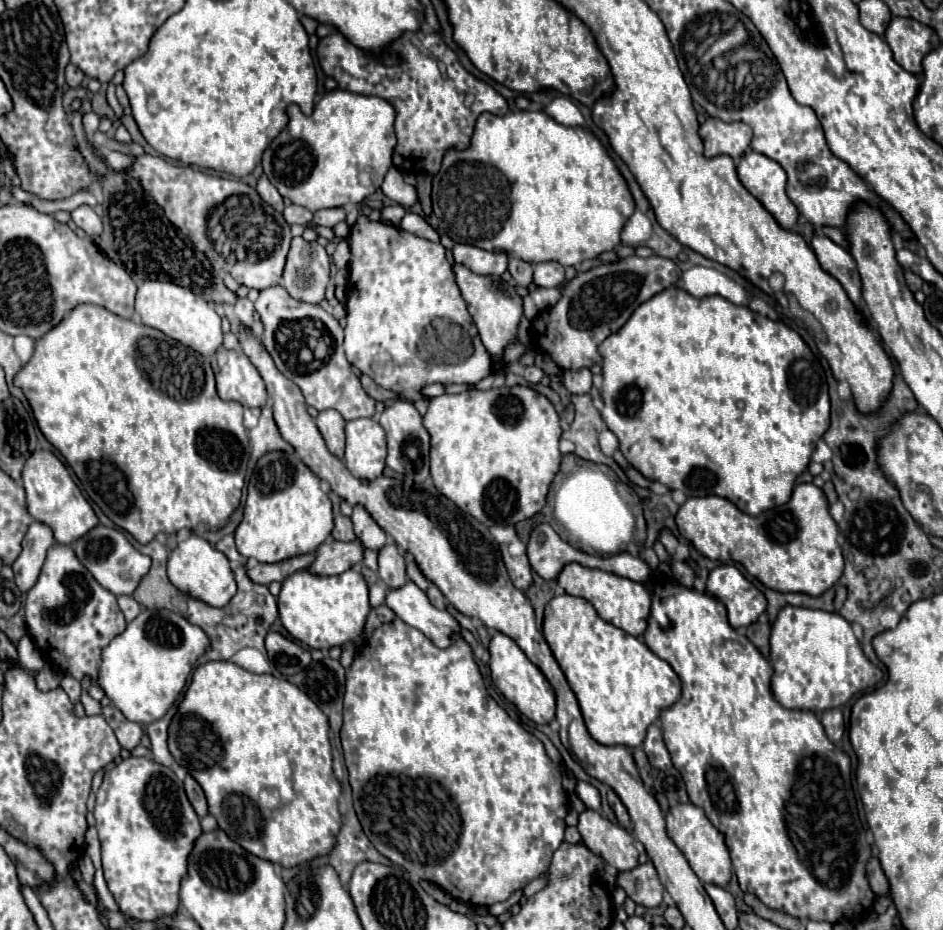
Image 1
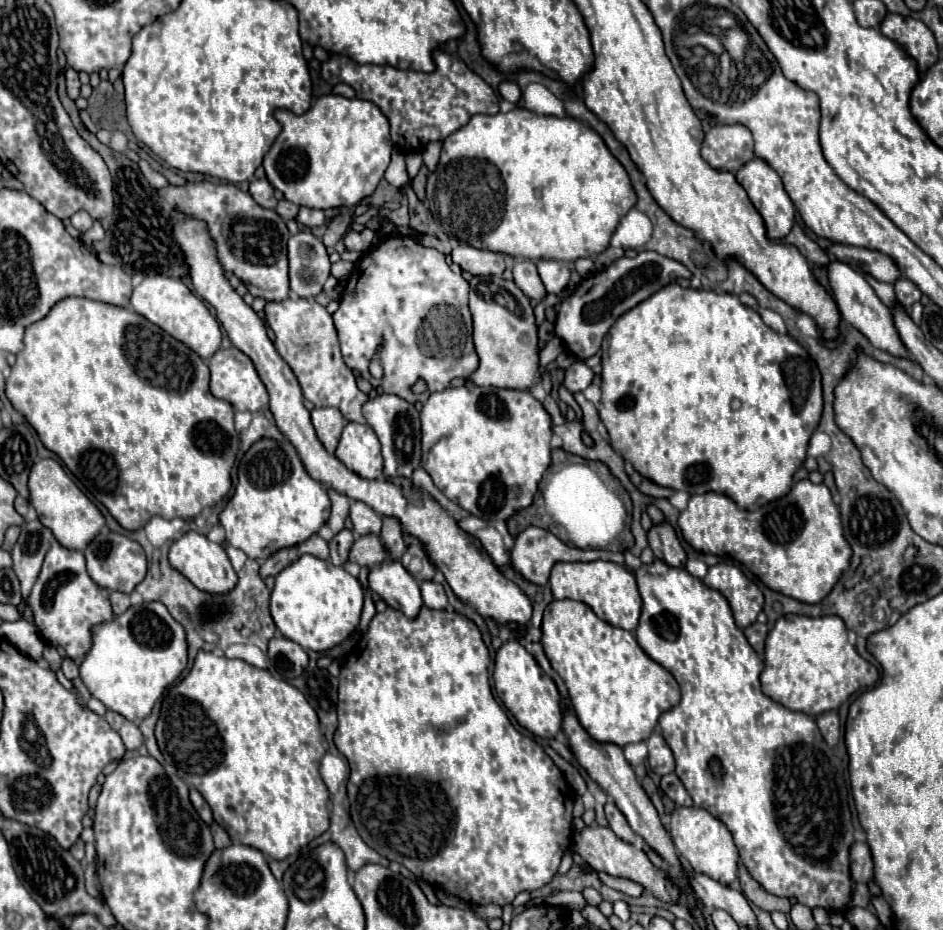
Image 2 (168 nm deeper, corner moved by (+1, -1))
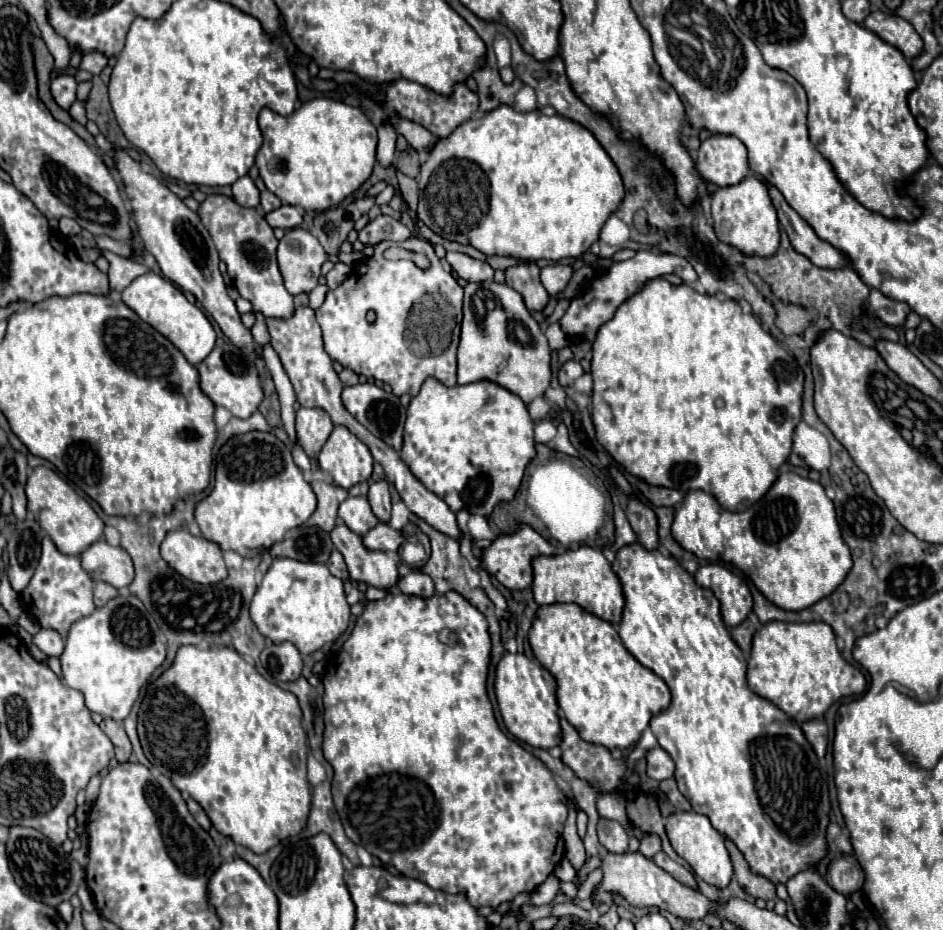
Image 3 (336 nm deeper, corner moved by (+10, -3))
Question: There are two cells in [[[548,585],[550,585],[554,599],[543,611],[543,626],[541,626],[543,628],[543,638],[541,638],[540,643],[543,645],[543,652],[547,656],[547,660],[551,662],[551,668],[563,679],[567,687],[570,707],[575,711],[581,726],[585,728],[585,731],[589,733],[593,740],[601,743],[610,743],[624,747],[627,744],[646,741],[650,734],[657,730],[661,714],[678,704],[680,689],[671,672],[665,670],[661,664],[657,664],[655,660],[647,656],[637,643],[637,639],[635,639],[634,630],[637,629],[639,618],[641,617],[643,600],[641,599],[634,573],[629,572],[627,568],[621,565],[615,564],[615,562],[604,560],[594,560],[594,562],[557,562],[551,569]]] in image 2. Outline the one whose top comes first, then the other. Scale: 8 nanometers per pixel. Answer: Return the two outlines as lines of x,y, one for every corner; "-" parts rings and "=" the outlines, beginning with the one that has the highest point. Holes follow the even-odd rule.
604,560
594,562
557,562
551,569
549,583
557,600
578,600
593,609
610,626
634,633
641,617
641,599
634,573
627,568
=
553,599
543,611
542,619
543,638
540,643
543,652
551,662
551,668
563,679
570,707
593,740
619,747
646,741
657,730
661,714
678,704
680,689
675,677
645,654
634,633
610,626
594,614
590,606
578,600

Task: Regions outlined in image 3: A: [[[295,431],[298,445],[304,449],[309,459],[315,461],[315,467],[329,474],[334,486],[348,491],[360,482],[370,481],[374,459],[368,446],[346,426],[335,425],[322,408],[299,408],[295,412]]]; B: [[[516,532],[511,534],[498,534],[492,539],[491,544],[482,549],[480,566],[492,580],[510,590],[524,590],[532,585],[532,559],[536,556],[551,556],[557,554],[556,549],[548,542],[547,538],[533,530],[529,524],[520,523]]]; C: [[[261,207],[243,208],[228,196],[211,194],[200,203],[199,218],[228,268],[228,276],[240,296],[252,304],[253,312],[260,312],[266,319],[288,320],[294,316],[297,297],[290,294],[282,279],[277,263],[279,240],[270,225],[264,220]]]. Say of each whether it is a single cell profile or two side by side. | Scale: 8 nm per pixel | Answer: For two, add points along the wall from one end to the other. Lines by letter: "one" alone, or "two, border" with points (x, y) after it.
A: two, border (334, 424), (325, 442), (319, 449), (315, 460)
B: one
C: one

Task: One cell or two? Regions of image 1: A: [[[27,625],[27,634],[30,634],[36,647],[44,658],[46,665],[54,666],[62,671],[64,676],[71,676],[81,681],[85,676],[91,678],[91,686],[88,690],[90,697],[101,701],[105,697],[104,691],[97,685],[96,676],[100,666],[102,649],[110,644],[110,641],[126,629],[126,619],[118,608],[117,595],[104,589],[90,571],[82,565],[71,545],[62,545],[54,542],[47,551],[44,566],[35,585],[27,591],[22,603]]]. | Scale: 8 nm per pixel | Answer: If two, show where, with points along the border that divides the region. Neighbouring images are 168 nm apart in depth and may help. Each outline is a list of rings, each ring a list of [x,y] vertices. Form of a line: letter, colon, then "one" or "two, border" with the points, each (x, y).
A: one

